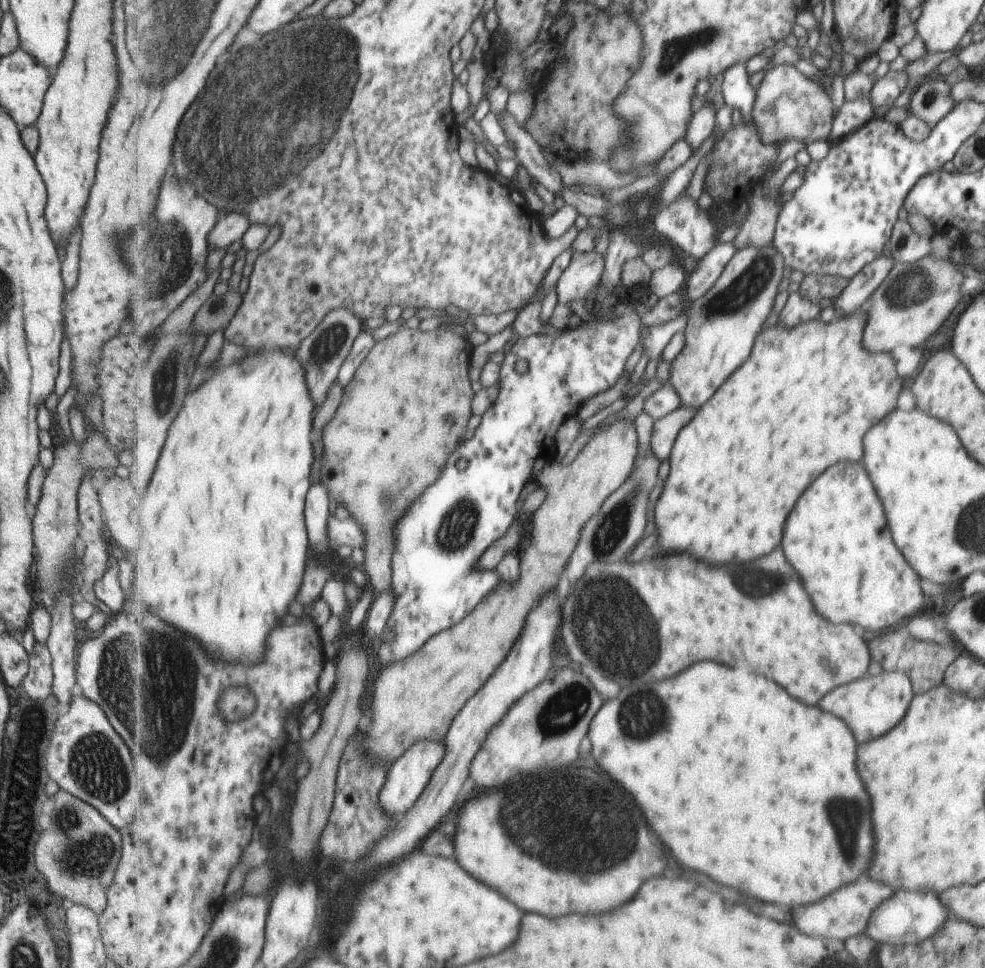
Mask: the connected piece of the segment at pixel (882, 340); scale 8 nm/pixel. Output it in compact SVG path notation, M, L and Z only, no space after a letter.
M927 255L914 263L896 261L864 306L868 317L863 332L864 348L889 353L897 345L921 346L958 306L961 280L963 274L945 258Z

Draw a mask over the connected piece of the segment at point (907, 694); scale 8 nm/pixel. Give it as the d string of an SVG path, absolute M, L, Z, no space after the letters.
M881 671L877 675L865 674L851 683L832 688L815 706L844 721L859 744L877 739L891 730L903 718L912 696L912 683L907 674Z

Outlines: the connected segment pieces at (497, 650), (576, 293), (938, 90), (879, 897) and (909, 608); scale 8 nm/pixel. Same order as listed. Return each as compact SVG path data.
M616 421L613 425L597 431L597 434L577 454L577 458L572 463L560 465L559 462L554 462L542 466L538 480L544 487L546 498L532 514L531 548L521 552L519 580L509 586L501 577L501 588L497 588L497 592L493 592L493 596L489 596L489 600L481 604L481 608L476 608L473 616L467 616L465 620L436 634L416 654L383 666L381 678L375 686L373 704L369 710L372 722L369 722L367 740L362 741L362 749L365 746L364 751L367 751L374 760L381 759L386 767L391 768L394 762L399 760L414 744L422 740L445 740L456 716L495 675L495 670L507 660L511 648L515 646L525 628L527 618L538 606L541 598L545 598L559 586L561 574L566 571L569 559L580 543L588 522L601 512L604 502L631 476L636 462L637 440L639 436L637 436L637 428L633 421Z
M577 251L562 272L556 286L558 303L568 305L572 300L585 300L601 284L606 257L600 252Z
M924 78L909 96L908 111L931 127L939 123L955 106L949 98L949 86L942 79Z
M859 878L855 883L847 883L845 886L837 888L831 892L831 896L825 896L817 904L795 908L793 922L795 922L797 930L803 930L807 936L844 941L848 936L862 934L864 928L869 924L869 918L875 912L875 908L891 896L893 896L893 890L885 888L883 884L871 882L867 878L865 880Z
M861 462L832 464L803 490L789 524L785 524L785 544L781 544L781 548L785 556L789 556L789 564L797 568L797 576L801 576L801 584L805 584L809 596L813 596L817 612L821 612L825 620L833 620L833 624L857 624L876 634L897 628L903 618L909 618L909 614L917 612L923 604L919 577L893 546L882 504L877 500Z

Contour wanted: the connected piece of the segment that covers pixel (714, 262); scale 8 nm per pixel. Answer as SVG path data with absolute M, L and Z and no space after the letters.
M734 241L717 243L711 252L708 252L701 260L698 260L696 269L691 272L685 285L686 300L696 301L710 288L715 286L717 279L723 274L729 261L737 254L738 248Z

